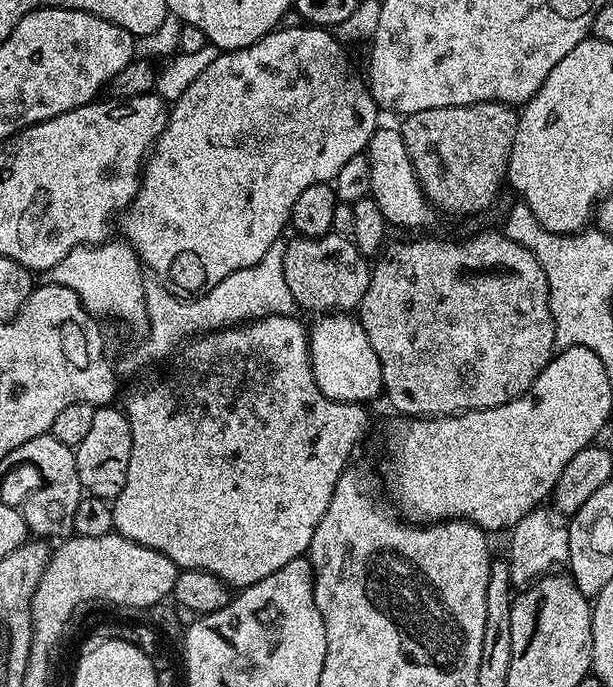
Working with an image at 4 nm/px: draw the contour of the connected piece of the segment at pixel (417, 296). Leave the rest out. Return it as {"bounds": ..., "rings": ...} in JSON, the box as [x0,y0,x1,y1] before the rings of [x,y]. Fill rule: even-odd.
{"bounds":[358,230,556,418],"rings":[[[500,230],[480,232],[461,244],[455,244],[452,240],[408,240],[405,244],[394,245],[393,248],[385,247],[379,259],[371,265],[369,289],[358,307],[358,319],[362,330],[366,330],[366,338],[370,338],[370,346],[374,346],[374,354],[378,354],[378,362],[382,362],[383,395],[388,396],[396,414],[404,418],[457,416],[459,412],[502,406],[518,398],[531,386],[534,378],[538,378],[538,374],[552,359],[556,348],[554,322],[548,305],[546,274],[530,249],[514,242]]]}

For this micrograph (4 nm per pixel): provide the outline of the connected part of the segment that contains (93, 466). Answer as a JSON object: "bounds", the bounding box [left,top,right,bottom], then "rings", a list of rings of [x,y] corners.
{"bounds":[76,406,130,501],"rings":[[[116,406],[96,408],[93,424],[86,438],[76,447],[76,465],[81,489],[87,495],[106,501],[115,500],[126,486],[126,470],[130,470],[130,422],[123,411]]]}

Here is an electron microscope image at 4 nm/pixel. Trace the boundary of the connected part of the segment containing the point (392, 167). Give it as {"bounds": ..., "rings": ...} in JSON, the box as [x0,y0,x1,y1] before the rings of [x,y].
{"bounds":[366,127,438,228],"rings":[[[377,127],[370,138],[366,154],[370,158],[370,195],[378,206],[382,206],[382,214],[389,225],[400,228],[428,228],[438,217],[437,209],[428,203],[420,183],[416,181],[416,171],[410,162],[410,154],[406,152],[406,142],[402,138],[399,127]]]}

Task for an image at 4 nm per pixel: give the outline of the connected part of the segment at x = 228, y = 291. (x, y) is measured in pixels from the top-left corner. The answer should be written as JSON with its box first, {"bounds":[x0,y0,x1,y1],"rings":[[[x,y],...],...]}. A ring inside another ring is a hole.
{"bounds":[115,239,298,378],"rings":[[[283,239],[275,240],[270,250],[266,250],[266,254],[262,254],[262,258],[254,262],[254,266],[234,270],[209,292],[202,292],[191,298],[169,290],[159,279],[145,279],[148,341],[137,352],[128,352],[121,360],[115,361],[115,375],[120,378],[128,376],[135,368],[142,367],[147,360],[156,360],[167,352],[175,353],[185,342],[201,334],[217,332],[220,328],[231,328],[249,320],[258,320],[263,316],[293,315],[298,307],[289,287],[286,286],[283,269],[283,255],[286,254],[286,248]]]}

